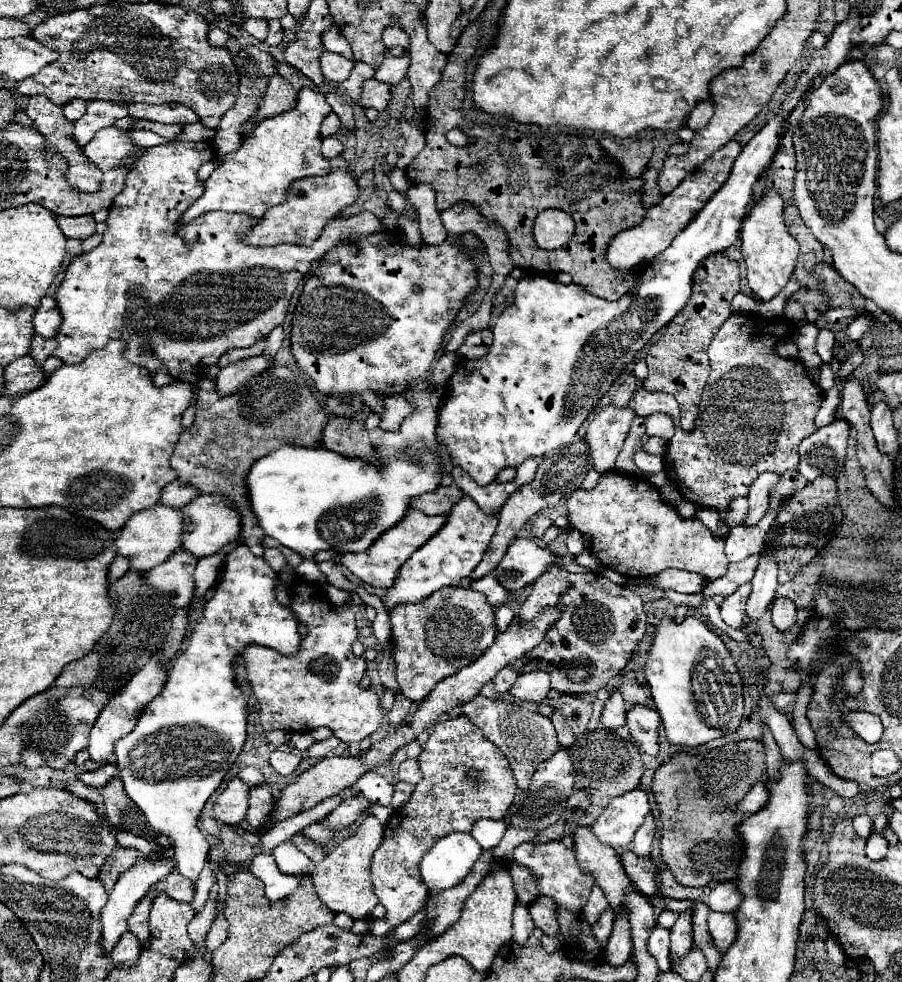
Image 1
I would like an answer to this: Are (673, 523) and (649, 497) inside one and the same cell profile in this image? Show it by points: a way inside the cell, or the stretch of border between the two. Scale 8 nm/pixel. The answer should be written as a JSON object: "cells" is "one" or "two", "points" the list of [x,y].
{"cells":"one","points":[[653,511]]}

